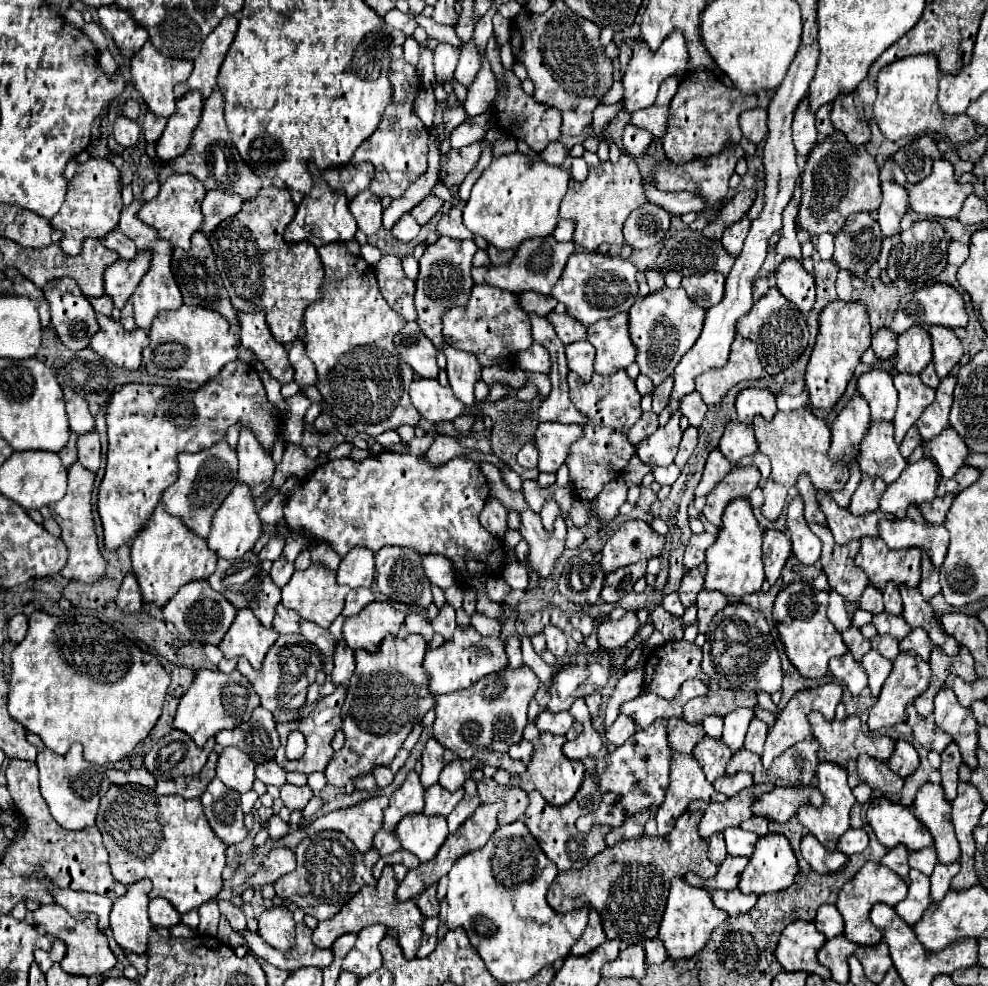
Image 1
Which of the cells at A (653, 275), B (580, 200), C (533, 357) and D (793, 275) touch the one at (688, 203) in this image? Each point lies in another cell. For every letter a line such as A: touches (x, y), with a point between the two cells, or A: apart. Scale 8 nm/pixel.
A: apart
B: touches (644, 191)
C: apart
D: apart

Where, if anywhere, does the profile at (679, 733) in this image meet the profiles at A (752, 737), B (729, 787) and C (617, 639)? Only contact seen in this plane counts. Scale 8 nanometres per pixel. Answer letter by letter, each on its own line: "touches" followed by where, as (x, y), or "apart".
A: apart
B: apart
C: apart

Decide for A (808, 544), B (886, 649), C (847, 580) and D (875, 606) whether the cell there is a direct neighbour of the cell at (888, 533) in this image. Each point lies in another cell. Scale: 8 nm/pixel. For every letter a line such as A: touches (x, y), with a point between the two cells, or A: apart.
A: apart
B: apart
C: apart
D: apart

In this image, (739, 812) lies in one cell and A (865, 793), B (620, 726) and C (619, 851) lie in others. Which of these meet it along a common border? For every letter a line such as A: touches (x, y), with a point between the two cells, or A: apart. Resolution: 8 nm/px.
A: apart
B: apart
C: touches (698, 823)

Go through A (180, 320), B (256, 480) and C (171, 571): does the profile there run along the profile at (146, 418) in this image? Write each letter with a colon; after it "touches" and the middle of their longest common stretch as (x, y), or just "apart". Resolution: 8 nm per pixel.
A: touches (218, 371)
B: touches (257, 438)
C: touches (145, 524)

